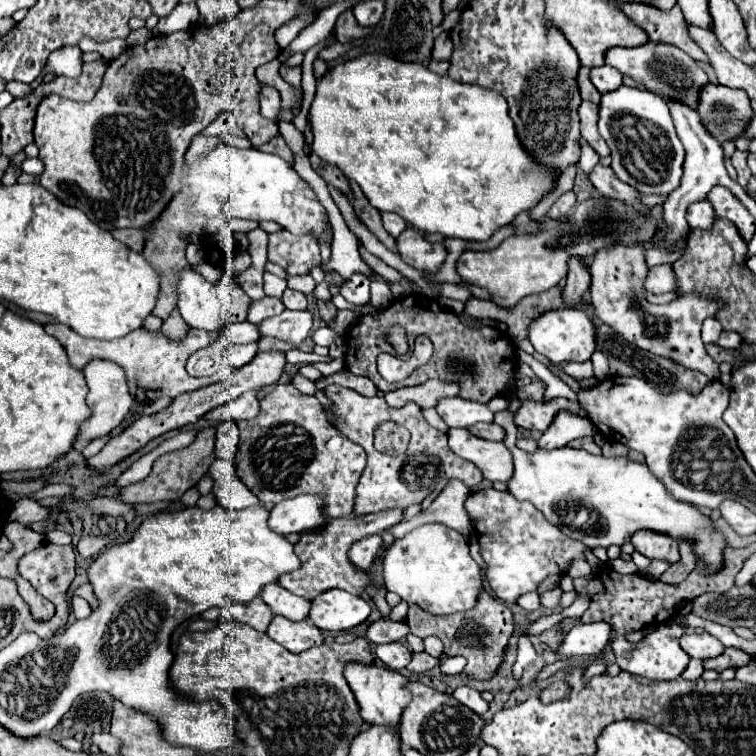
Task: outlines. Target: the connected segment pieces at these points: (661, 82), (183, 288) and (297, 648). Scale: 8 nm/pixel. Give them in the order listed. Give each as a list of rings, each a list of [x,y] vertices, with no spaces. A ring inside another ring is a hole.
[[[648,42],[638,48],[610,48],[606,54],[606,64],[622,72],[624,76],[630,76],[636,82],[644,84],[646,90],[656,92],[662,98],[682,102],[692,110],[696,110],[698,106],[698,92],[702,90],[702,84],[708,84],[704,70],[686,52],[670,44]]]
[[[186,268],[180,274],[178,310],[192,328],[222,330],[226,326],[226,318],[222,316],[214,286],[192,268]]]
[[[274,616],[266,634],[282,644],[286,650],[300,654],[304,650],[310,650],[318,644],[324,644],[324,636],[318,628],[314,628],[308,620],[304,622],[292,622],[292,620],[284,620],[282,616]]]

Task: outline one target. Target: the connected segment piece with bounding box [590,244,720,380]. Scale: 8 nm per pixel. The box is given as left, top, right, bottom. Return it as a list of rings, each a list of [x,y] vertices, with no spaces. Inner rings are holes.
[[[614,244],[606,250],[596,252],[590,264],[590,276],[592,276],[590,304],[594,308],[594,314],[640,350],[672,358],[678,364],[690,370],[704,372],[708,376],[714,374],[714,378],[718,380],[720,378],[718,364],[706,354],[704,342],[700,338],[702,322],[718,312],[716,300],[710,300],[710,296],[702,294],[686,294],[676,296],[670,304],[662,306],[648,304],[644,298],[644,278],[648,272],[644,252],[646,252],[644,244],[636,246]]]

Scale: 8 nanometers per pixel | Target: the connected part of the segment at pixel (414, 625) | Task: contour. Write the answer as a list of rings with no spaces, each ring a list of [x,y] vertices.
[[[486,592],[480,594],[478,604],[472,610],[450,614],[450,616],[434,616],[434,614],[424,612],[422,608],[412,604],[408,608],[406,624],[414,636],[420,636],[420,638],[436,636],[436,638],[440,638],[444,642],[444,654],[446,656],[464,656],[468,660],[464,674],[468,678],[474,678],[480,682],[490,680],[496,674],[498,666],[502,664],[502,656],[504,656],[506,646],[508,646],[508,640],[516,630],[514,616],[512,616],[510,608],[500,604],[498,600],[488,596]]]

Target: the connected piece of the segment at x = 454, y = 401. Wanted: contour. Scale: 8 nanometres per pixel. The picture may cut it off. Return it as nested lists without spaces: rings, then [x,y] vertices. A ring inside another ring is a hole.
[[[446,398],[436,406],[438,414],[450,428],[468,428],[478,422],[494,422],[494,412],[486,404],[462,398]]]

